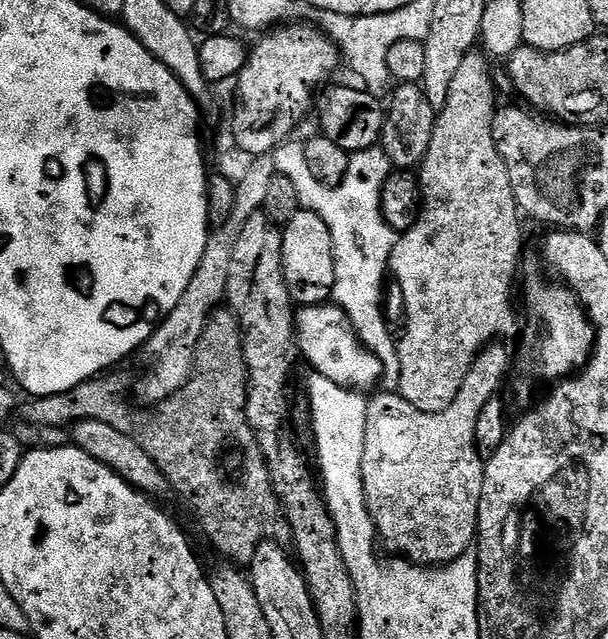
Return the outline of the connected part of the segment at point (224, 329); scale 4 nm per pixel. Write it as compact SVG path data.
M229 310L215 311L206 322L206 329L194 349L194 369L186 384L174 396L153 405L152 410L146 406L138 409L130 408L128 401L122 397L122 384L116 377L106 374L101 378L84 381L67 392L27 399L27 404L20 408L20 416L29 424L42 427L69 429L78 420L95 420L108 422L108 426L120 430L120 434L128 434L136 446L142 447L144 454L156 462L156 466L166 476L166 483L174 492L198 515L202 523L202 532L214 543L216 551L227 561L238 566L249 565L255 550L274 532L278 520L280 524L280 505L270 484L270 475L262 451L257 442L250 444L246 452L246 477L242 484L225 484L218 473L218 455L222 452L222 428L247 427L246 422L246 359L242 357L242 334L238 319Z

